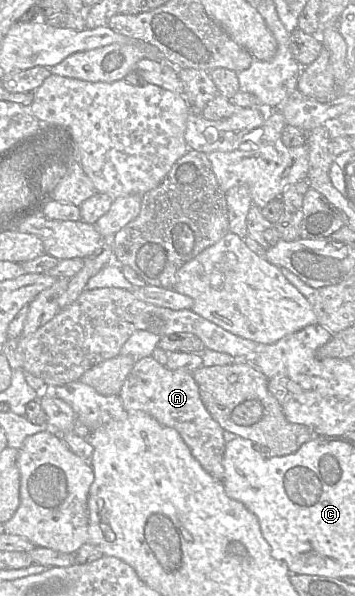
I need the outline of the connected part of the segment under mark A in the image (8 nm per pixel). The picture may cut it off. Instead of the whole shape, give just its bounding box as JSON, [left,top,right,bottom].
[119,356,226,485]

